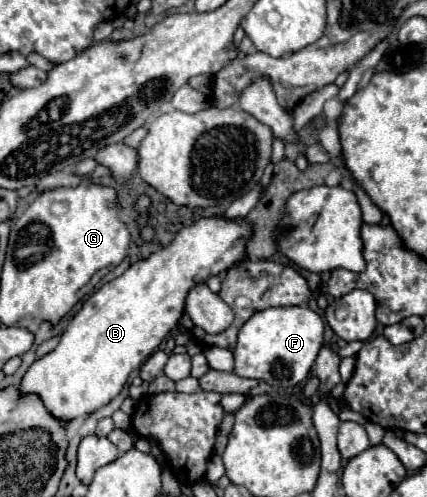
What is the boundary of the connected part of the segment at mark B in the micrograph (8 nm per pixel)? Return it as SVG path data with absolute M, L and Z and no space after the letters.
M221 217L199 219L191 227L181 229L175 235L175 241L153 253L149 259L143 259L131 265L121 277L105 283L99 291L95 291L81 307L81 311L71 319L67 329L63 331L59 345L37 359L19 383L19 395L37 395L45 403L47 411L65 423L71 423L77 417L89 415L101 407L105 407L111 399L115 399L127 377L133 369L141 367L143 361L159 347L159 343L175 329L181 319L185 307L185 295L189 287L195 283L207 281L211 275L223 275L229 267L239 263L245 257L245 247L241 247L241 239L249 235L249 227L245 227L245 219L237 219L237 223L225 223Z

